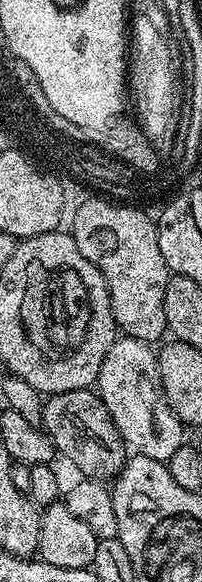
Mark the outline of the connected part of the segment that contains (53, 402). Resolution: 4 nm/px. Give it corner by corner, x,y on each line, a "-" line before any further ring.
90,388
81,390
69,390
68,392
58,392
55,396
47,396
43,401
43,422
42,427
48,436
51,437
56,449
63,452
80,468
84,477
93,480
110,481
119,475
124,464
129,459
129,449
124,444
109,410
105,410
105,402
99,397
98,391

